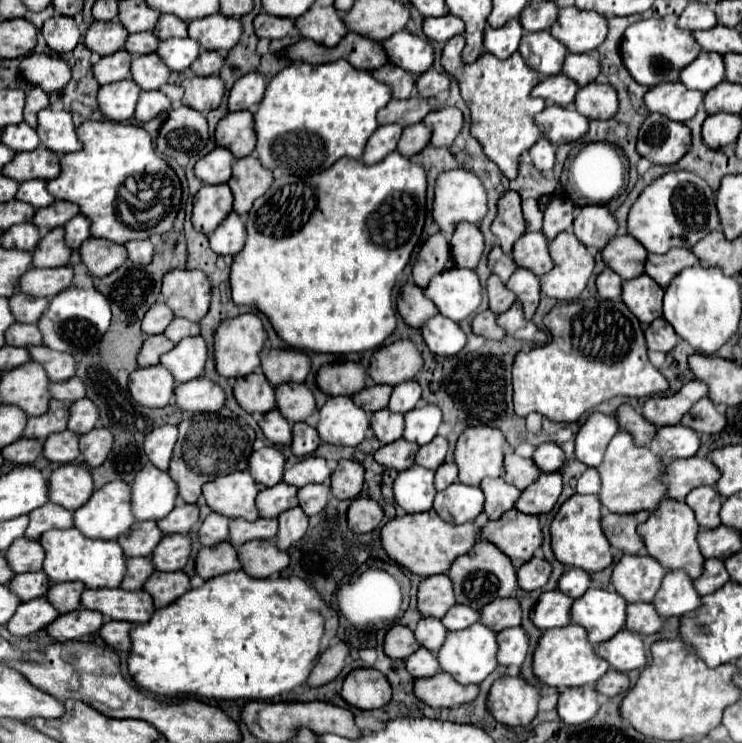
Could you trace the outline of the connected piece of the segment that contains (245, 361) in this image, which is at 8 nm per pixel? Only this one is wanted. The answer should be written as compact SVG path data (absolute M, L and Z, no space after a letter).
M245 313L227 321L221 321L219 329L213 337L213 357L215 357L215 369L219 375L227 379L237 379L239 375L249 375L255 369L259 369L259 351L263 349L267 335L263 329L261 319L255 313Z

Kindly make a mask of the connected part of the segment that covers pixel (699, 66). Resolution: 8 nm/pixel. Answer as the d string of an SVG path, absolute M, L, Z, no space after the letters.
M705 51L699 53L699 57L679 73L679 81L687 89L697 89L703 93L719 85L723 79L725 79L723 57L719 53L705 53Z

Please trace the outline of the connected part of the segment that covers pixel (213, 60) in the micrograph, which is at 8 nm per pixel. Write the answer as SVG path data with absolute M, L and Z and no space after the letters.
M203 51L189 67L195 75L213 75L223 67L223 57L217 51Z

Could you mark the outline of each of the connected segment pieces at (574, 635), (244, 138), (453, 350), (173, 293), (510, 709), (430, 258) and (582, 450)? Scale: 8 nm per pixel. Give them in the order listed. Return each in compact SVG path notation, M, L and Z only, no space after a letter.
M565 625L557 629L549 629L541 635L535 651L533 651L533 673L535 677L549 685L549 687L579 687L579 685L593 685L603 677L603 673L609 669L609 665L595 657L593 645L587 641L587 633L581 625Z
M249 111L227 113L215 129L215 141L219 147L229 149L235 159L251 155L255 151L253 115Z
M435 315L429 321L425 321L421 333L427 347L435 355L443 355L443 357L457 355L467 343L467 337L461 331L461 327L443 315Z
M175 269L163 277L161 295L165 297L165 305L171 307L175 317L185 317L197 323L207 315L211 285L207 275L201 271Z
M499 677L489 691L487 709L503 725L529 725L537 715L539 689L523 677Z
M435 233L427 237L427 241L421 245L417 259L413 263L413 279L415 283L425 289L435 273L441 273L451 265L451 249L449 241L441 235Z
M589 413L575 437L575 457L587 467L597 467L603 461L603 449L619 431L613 415Z

